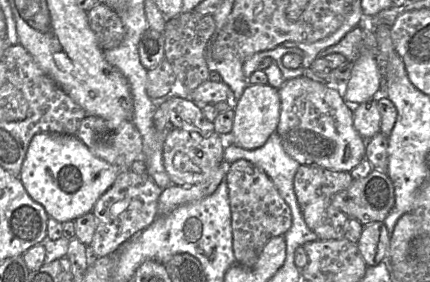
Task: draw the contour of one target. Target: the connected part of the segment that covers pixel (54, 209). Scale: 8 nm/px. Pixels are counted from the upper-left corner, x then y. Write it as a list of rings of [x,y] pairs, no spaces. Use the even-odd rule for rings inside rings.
[[[37,133],[30,141],[19,179],[49,217],[64,223],[92,212],[98,199],[124,171],[93,155],[75,135]]]

